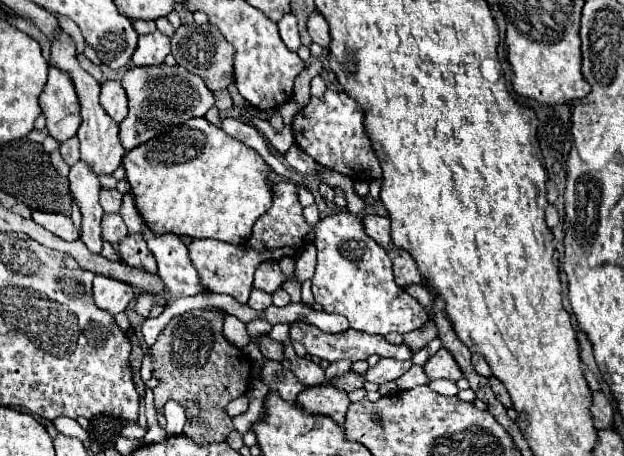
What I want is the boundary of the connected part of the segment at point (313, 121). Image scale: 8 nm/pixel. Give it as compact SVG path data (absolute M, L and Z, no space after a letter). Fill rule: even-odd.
M326 90L322 98L310 98L308 106L304 106L292 120L292 134L294 134L294 142L296 146L306 152L308 156L312 156L318 164L330 168L330 170L336 170L340 174L346 174L350 176L352 180L374 180L374 178L380 178L382 176L382 168L380 168L380 162L372 150L372 144L364 132L364 112L358 108L358 104L344 92L332 92L332 90Z

